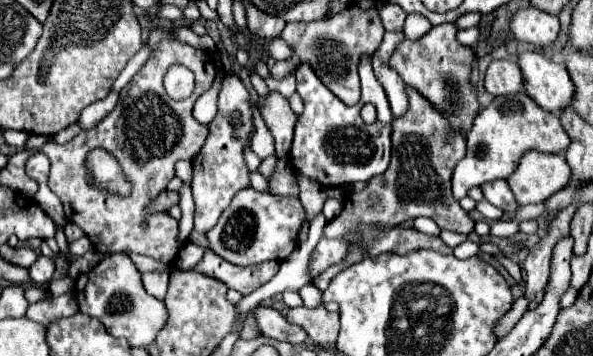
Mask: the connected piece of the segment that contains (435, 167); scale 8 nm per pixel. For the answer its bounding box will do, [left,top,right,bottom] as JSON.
[313,89,473,291]

